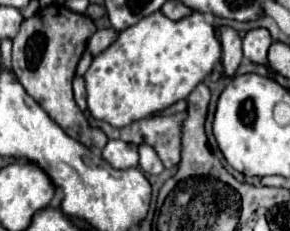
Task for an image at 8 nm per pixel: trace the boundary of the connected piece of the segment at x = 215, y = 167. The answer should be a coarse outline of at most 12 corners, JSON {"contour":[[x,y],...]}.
{"contour":[[199,84],[187,98],[183,152],[177,174],[159,190],[159,202],[191,176],[237,180],[207,148],[203,130],[209,88]]}

